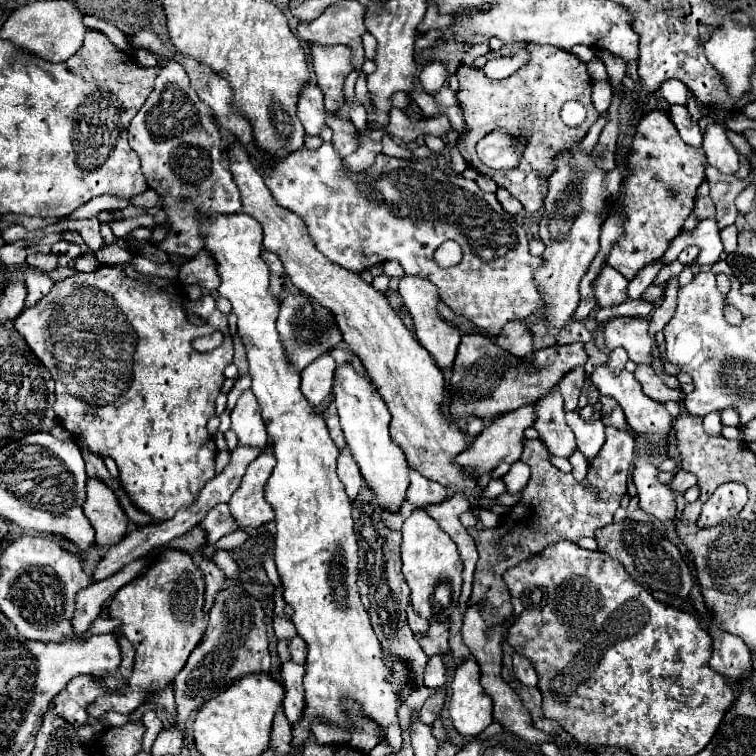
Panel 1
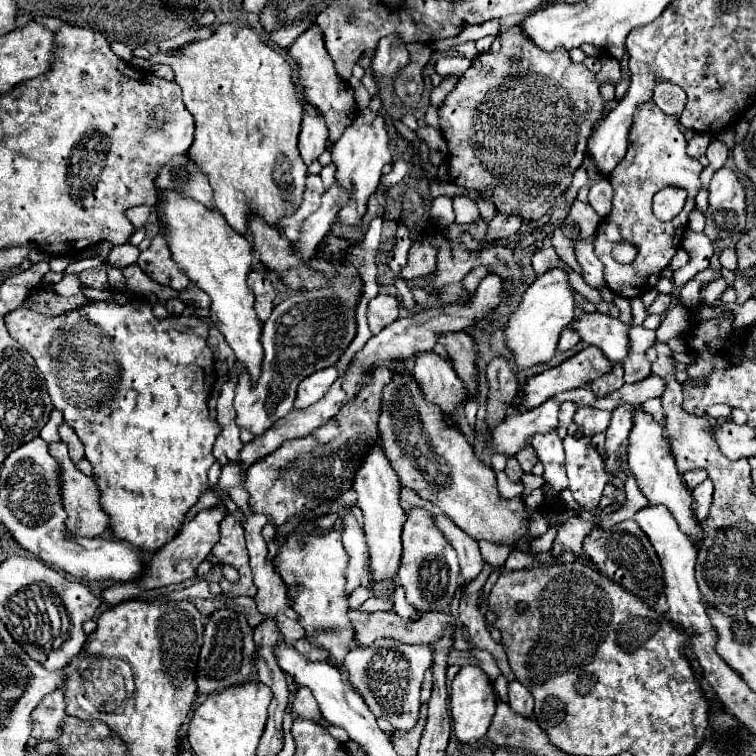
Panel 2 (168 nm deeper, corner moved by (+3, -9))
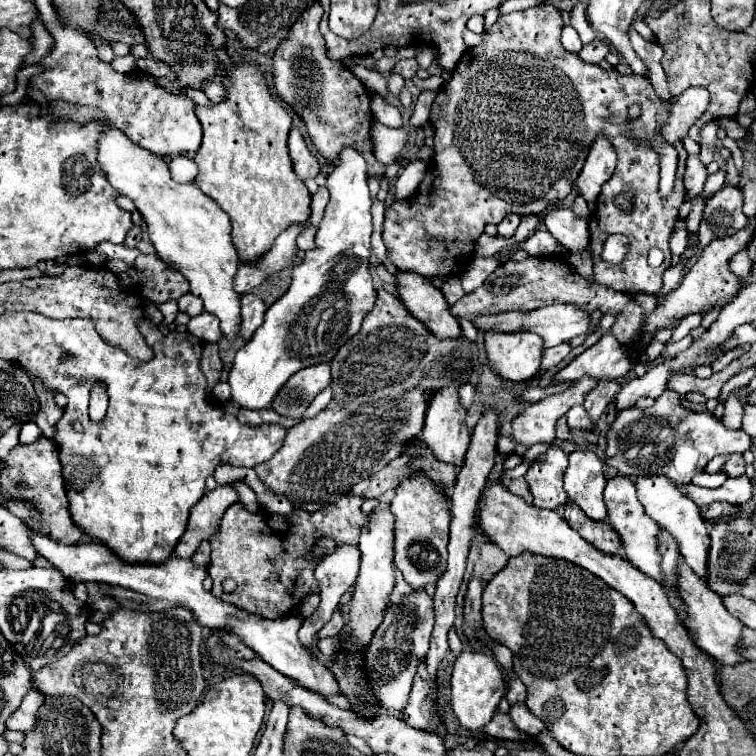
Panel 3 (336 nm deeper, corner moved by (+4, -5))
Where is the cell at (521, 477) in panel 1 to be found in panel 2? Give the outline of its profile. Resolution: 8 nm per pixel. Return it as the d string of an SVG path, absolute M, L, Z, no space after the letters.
M512 457L512 459L508 459L508 465L506 465L504 473L508 475L508 479L510 479L512 483L520 483L520 479L522 479L522 469L520 469L520 463L518 463L514 457Z

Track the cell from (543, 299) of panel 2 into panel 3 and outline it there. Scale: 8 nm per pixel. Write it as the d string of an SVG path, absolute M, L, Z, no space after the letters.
M485 333L485 351L493 373L503 379L531 381L541 365L543 339L535 333Z

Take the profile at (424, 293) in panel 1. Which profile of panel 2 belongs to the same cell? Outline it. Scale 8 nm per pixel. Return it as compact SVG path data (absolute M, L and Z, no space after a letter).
M434 351L418 353L412 369L414 379L424 391L426 401L434 401L450 423L454 423L454 409L464 401L464 383L458 379L452 361L436 355Z

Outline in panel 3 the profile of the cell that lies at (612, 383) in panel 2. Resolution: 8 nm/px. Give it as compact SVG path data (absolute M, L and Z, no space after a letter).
M605 379L605 381L599 381L599 385L593 391L587 393L583 407L589 413L589 417L593 417L593 427L597 427L599 417L603 415L603 411L611 403L611 399L619 393L619 389L621 389L621 385L617 381Z

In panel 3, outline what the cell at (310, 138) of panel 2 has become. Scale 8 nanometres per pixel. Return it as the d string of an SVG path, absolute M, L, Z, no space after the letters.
M291 129L289 133L289 157L293 161L293 171L301 181L315 179L319 173L317 157L307 149L301 133L297 129Z

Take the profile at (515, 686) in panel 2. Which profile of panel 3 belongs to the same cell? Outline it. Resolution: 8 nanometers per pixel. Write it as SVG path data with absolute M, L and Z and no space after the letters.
M513 705L511 711L509 711L509 717L513 719L513 723L515 723L523 733L527 733L527 735L531 735L531 737L541 735L541 733L547 729L547 725L545 725L541 719L537 719L525 705Z

